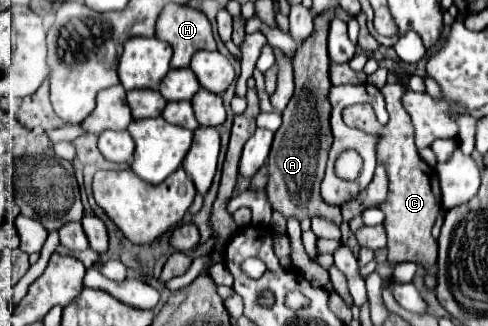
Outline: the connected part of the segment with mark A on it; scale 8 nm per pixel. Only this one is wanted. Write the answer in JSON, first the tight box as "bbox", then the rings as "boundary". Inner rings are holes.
{"bbox":[267,16,341,224],"boundary":[[[315,16],[313,34],[297,48],[293,58],[295,72],[295,94],[283,110],[283,124],[275,132],[275,140],[267,160],[267,196],[273,210],[281,212],[285,218],[327,218],[333,224],[341,224],[341,208],[325,204],[319,194],[319,184],[325,174],[327,154],[331,148],[331,104],[327,100],[327,92],[331,88],[329,82],[329,54],[327,54],[327,30],[331,22],[329,16]]]}

